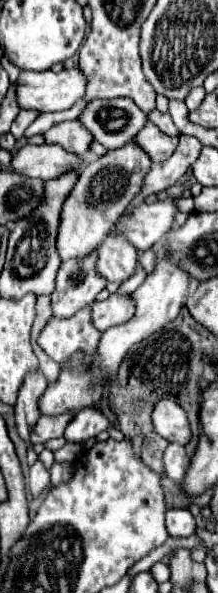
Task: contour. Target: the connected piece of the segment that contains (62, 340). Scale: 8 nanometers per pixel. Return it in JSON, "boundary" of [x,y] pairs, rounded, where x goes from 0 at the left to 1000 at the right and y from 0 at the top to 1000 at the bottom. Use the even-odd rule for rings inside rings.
{"boundary":[[[390,518],[372,528],[353,528],[353,535],[326,538],[234,535],[170,578],[243,609],[271,612],[271,619],[289,619],[344,595],[381,595],[390,612],[427,609],[454,572],[463,562],[445,562],[427,551],[417,518]]]}

